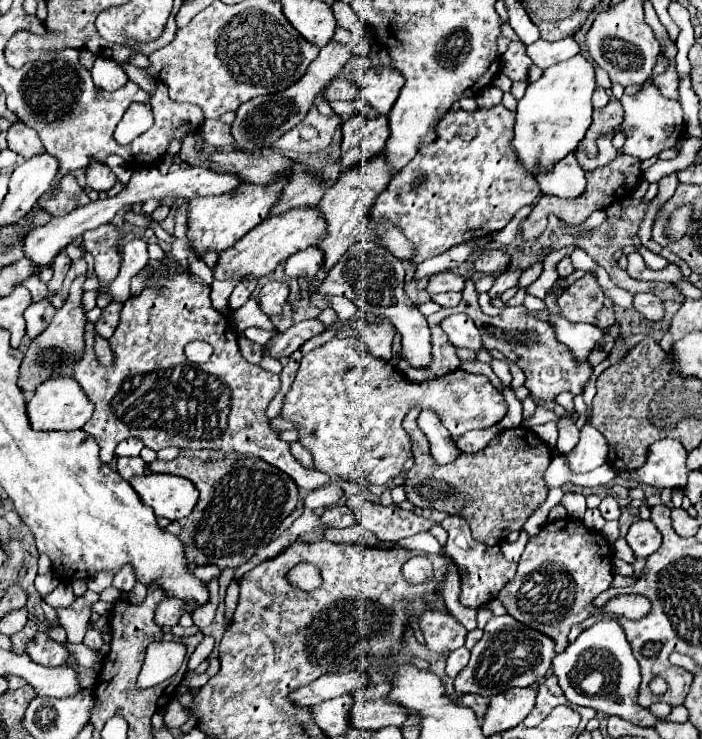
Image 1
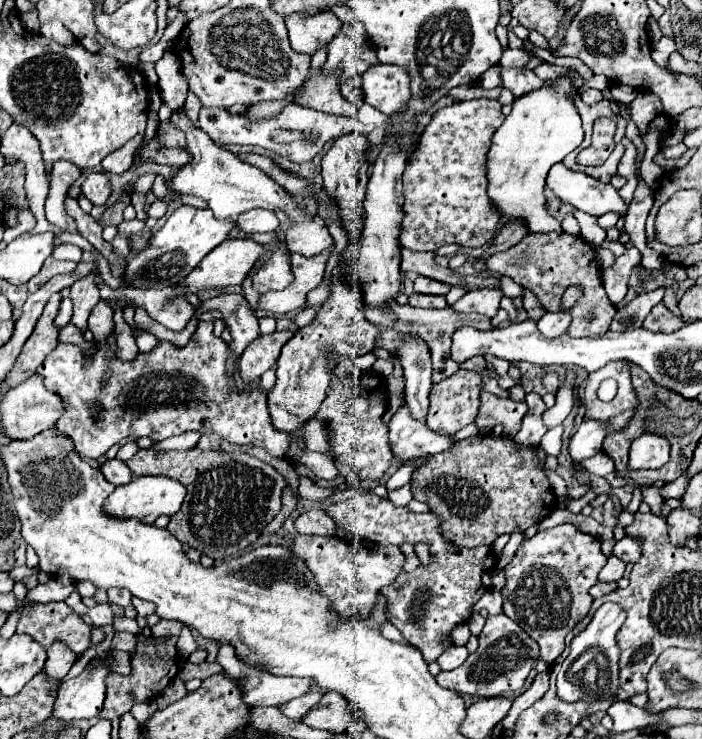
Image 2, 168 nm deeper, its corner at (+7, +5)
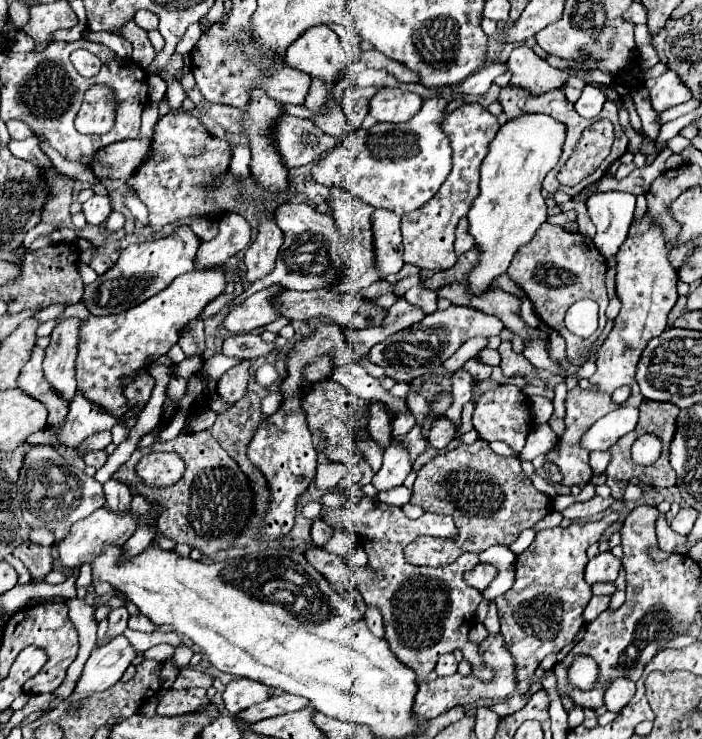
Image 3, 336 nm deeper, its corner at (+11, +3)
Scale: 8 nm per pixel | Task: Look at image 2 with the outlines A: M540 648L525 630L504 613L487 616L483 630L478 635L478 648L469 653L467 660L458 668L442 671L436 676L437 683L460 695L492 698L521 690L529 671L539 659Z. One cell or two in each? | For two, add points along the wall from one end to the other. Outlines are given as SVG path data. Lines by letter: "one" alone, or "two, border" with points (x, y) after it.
A: one

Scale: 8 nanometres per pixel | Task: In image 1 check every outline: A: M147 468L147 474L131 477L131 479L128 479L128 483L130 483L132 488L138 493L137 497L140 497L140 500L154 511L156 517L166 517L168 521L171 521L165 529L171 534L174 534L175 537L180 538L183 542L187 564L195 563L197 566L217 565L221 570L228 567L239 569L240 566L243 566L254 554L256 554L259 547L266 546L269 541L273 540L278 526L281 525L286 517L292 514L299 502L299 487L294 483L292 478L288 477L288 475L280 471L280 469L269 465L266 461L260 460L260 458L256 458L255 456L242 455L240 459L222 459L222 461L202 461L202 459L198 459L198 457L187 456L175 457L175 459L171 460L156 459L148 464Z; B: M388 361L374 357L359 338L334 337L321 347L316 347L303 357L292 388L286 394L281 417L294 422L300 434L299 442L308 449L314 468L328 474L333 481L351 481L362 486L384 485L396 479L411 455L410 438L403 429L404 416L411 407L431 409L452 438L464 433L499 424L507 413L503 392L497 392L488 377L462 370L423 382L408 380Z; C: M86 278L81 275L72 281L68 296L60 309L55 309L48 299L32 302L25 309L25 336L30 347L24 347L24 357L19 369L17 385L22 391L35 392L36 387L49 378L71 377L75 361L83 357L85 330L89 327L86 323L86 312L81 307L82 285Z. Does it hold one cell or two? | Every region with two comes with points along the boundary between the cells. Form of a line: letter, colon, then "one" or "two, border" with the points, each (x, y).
A: two, border (148, 471), (178, 474), (187, 478), (198, 491), (193, 509), (186, 516), (171, 522)
B: one
C: two, border (57, 309), (45, 329), (28, 341)

